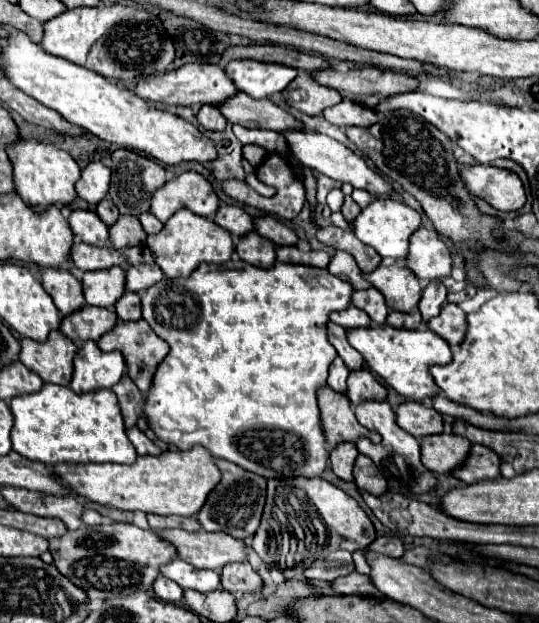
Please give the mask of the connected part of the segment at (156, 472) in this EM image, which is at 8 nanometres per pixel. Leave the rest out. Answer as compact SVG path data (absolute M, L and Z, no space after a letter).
M196 445L190 451L166 451L158 457L138 457L132 465L118 463L86 463L86 465L56 465L54 473L58 473L68 489L76 489L76 495L90 499L100 505L110 505L124 511L144 511L156 515L180 515L194 517L198 509L208 499L208 493L214 489L216 481L220 481L220 469L214 463L214 457L208 449Z

